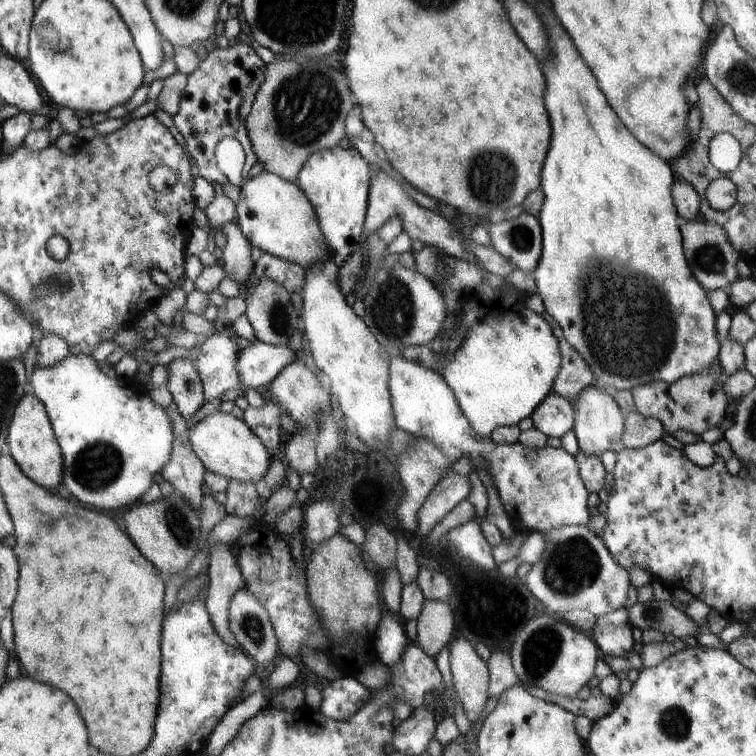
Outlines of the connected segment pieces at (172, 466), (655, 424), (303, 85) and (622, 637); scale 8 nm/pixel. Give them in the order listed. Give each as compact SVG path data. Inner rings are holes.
M173 403L164 410L168 412L172 420L173 442L170 460L162 468L162 476L199 513L202 500L204 500L202 485L204 472L207 469L198 456L192 452L190 442L188 442L188 426L185 418L180 415Z
M630 412L625 418L624 434L621 441L630 449L645 448L651 443L665 438L664 426L660 420L644 418L642 414Z
M276 57L272 64L266 64L266 80L260 84L245 121L257 162L264 164L264 171L278 174L292 183L295 183L298 172L312 154L334 148L346 137L344 122L352 115L352 110L357 105L356 98L348 88L348 78L342 74L342 70L319 68L313 60L310 61L308 65L302 65L303 62L298 57Z
M622 606L596 617L596 626L590 636L603 655L622 656L633 651L633 627L628 620L628 609L629 606Z

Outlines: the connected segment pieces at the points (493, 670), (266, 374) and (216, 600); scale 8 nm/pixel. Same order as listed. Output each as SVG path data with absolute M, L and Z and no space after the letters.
M492 652L487 663L490 672L488 686L488 701L490 698L500 697L508 688L520 684L520 678L516 675L508 653Z
M255 341L251 346L246 348L238 348L238 376L240 376L240 384L246 391L249 389L262 388L262 386L272 385L276 376L294 360L301 359L301 355L294 354L292 348L278 347Z
M214 544L213 548L208 548L208 556L209 586L205 610L212 628L224 640L224 644L239 649L238 642L229 628L229 606L232 596L235 596L238 590L244 589L242 574L236 566L236 558L230 545Z

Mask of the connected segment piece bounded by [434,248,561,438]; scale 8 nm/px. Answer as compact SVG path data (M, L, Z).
M434 248L436 254L446 264L446 284L442 288L435 288L442 294L442 300L446 304L446 313L451 326L462 326L466 330L466 336L462 338L454 358L448 366L445 366L443 378L456 396L456 402L470 422L474 434L478 438L490 438L490 434L504 426L518 425L524 418L530 417L538 404L550 394L554 378L558 376L561 358L558 340L552 334L550 326L543 320L542 315L535 314L527 308L528 295L523 290L506 292L501 289L488 288L486 284L487 271L480 270L466 260L452 258L440 248Z

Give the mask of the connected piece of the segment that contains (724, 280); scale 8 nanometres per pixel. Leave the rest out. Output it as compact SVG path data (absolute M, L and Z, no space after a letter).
M680 217L678 227L683 241L684 257L696 280L702 284L702 288L706 291L726 290L730 284L741 278L736 268L740 257L730 244L726 232L718 224L705 222L701 217L693 220L685 220Z

